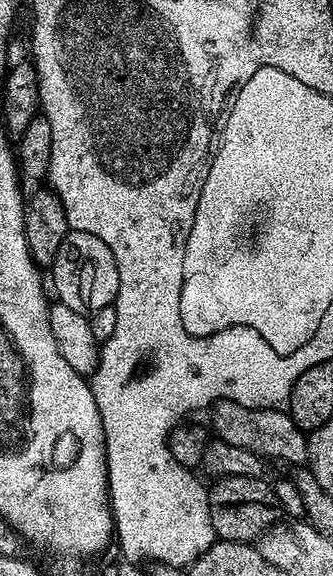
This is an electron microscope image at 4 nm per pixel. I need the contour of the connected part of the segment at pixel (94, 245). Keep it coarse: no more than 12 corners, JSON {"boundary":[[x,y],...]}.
{"boundary":[[71,230],[56,252],[57,301],[113,306],[120,272],[102,238]]}

